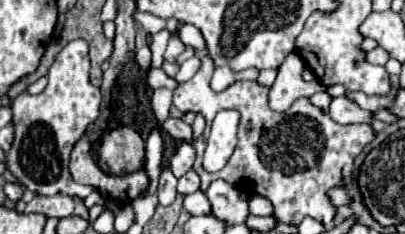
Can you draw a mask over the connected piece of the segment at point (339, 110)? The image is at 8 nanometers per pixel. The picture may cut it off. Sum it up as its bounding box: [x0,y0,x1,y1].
[327,96,373,124]

